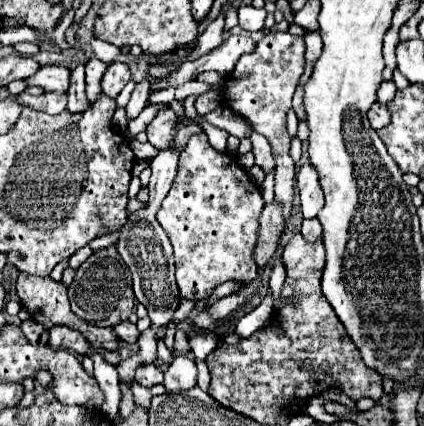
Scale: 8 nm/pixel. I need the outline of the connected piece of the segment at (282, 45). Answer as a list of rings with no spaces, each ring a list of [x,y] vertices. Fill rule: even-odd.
[[[269,32],[263,40],[257,42],[257,50],[251,54],[245,54],[235,64],[235,70],[225,80],[223,90],[223,102],[243,116],[251,128],[259,134],[263,134],[273,150],[273,158],[277,162],[275,166],[275,196],[283,202],[283,216],[285,222],[291,214],[291,202],[293,202],[293,176],[295,176],[295,162],[289,154],[291,136],[287,134],[285,126],[285,114],[291,108],[291,98],[295,94],[295,88],[299,84],[299,78],[305,68],[305,42],[301,36],[293,36],[289,32]]]

